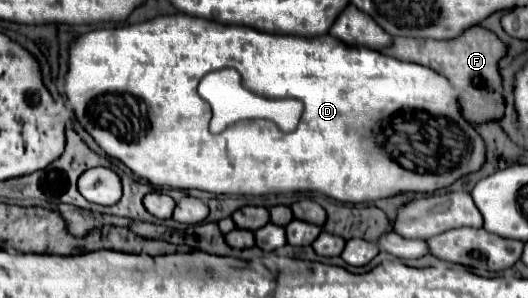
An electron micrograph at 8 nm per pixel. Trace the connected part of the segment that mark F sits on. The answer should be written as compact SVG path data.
M480 25L464 31L464 35L450 39L450 41L398 37L398 39L394 39L394 45L388 49L382 49L382 53L392 55L400 61L410 61L410 63L430 67L436 73L444 75L464 95L470 95L466 99L462 97L462 105L464 105L462 115L466 121L470 121L474 125L500 121L508 113L508 103L502 93L502 77L500 77L500 67L498 67L500 59L506 57L508 49L502 43L502 39L498 39L492 31L488 31Z

